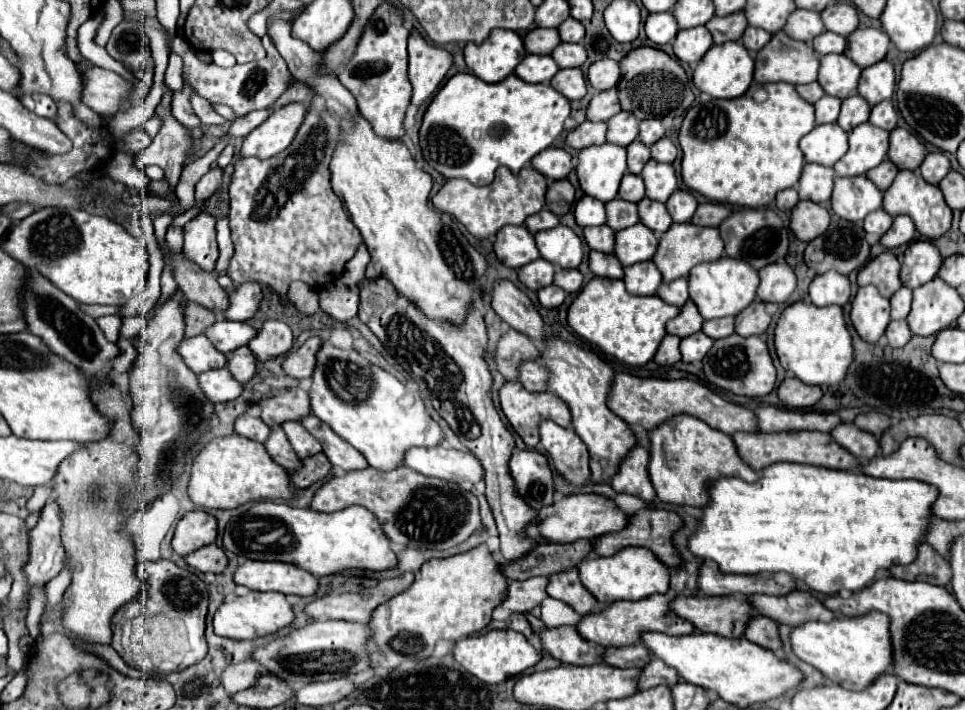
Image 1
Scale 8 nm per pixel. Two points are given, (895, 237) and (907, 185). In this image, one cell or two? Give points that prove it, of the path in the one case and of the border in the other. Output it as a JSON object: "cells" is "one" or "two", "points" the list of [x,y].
{"cells":"two","points":[[893,218],[897,217],[898,215],[910,216],[912,218],[912,221],[914,221],[914,225],[916,226],[916,231],[918,235]]}

